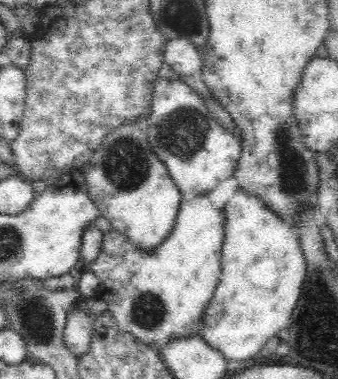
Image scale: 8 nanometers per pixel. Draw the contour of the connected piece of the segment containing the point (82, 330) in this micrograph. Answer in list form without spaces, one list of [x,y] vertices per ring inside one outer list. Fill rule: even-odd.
[[[74,305],[68,313],[63,339],[74,356],[80,358],[90,348],[93,326],[84,309]]]

